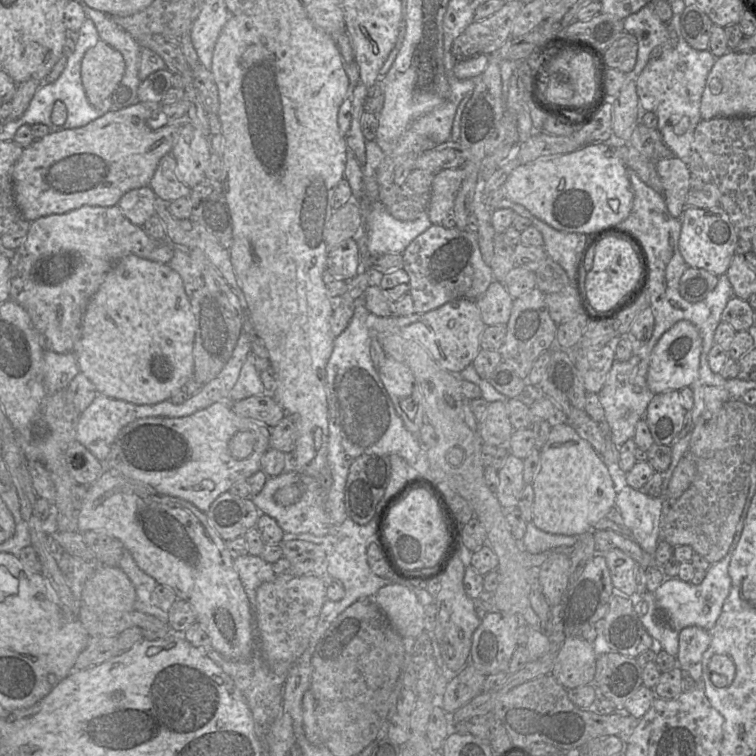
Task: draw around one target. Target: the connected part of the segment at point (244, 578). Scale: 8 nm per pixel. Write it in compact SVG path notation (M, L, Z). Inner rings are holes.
M248 554L234 559L234 568L254 612L258 587L277 577L272 564L266 562L261 556Z

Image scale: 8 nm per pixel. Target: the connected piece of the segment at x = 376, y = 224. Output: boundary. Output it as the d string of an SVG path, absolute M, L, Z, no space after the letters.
M377 199L365 209L367 249L370 257L389 253L402 254L408 245L433 223L424 212L414 221L394 218Z

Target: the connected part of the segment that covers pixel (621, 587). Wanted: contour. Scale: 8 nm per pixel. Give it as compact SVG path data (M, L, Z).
M619 549L603 553L614 588L631 596L637 591L636 576L639 565L629 555Z

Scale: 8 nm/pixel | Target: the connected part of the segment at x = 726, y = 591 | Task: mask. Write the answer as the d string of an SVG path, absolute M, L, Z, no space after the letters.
M733 552L719 562L711 564L703 581L697 585L684 582L678 578L666 578L654 593L646 591L638 593L639 602L636 611L646 630L654 639L658 650L667 651L676 657L679 647L679 633L688 626L698 626L712 633L723 606L730 595L732 581L729 574L729 564Z

